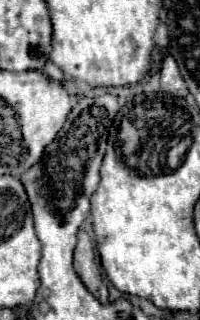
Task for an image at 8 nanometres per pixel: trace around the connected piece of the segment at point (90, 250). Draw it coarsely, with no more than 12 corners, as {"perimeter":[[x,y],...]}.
{"perimeter":[[78,231],[74,269],[98,301],[106,303],[108,287],[100,277],[94,245]]}

